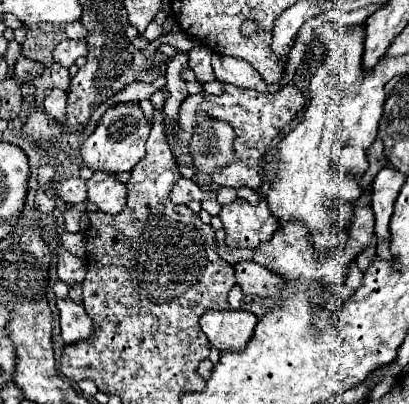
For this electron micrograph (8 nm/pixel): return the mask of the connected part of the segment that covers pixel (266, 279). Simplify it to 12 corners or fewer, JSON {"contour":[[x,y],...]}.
{"contour":[[253,261],[235,265],[243,293],[279,297],[283,281]]}

